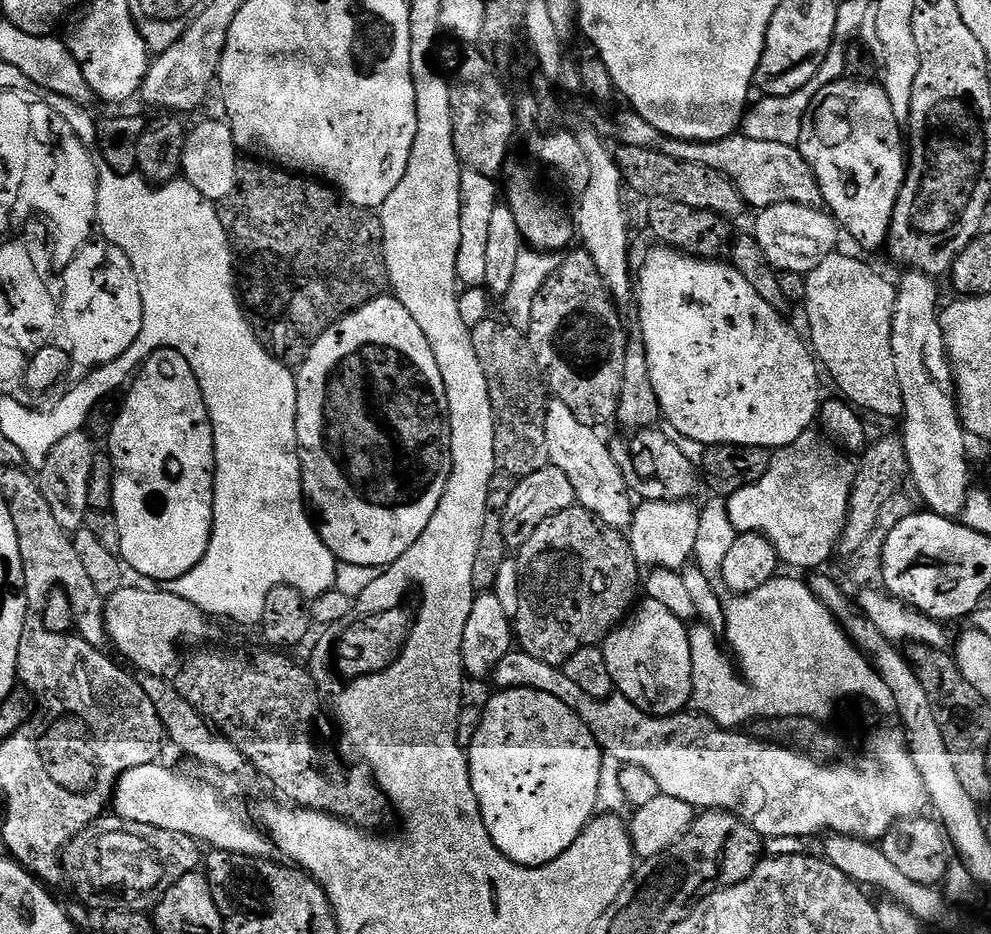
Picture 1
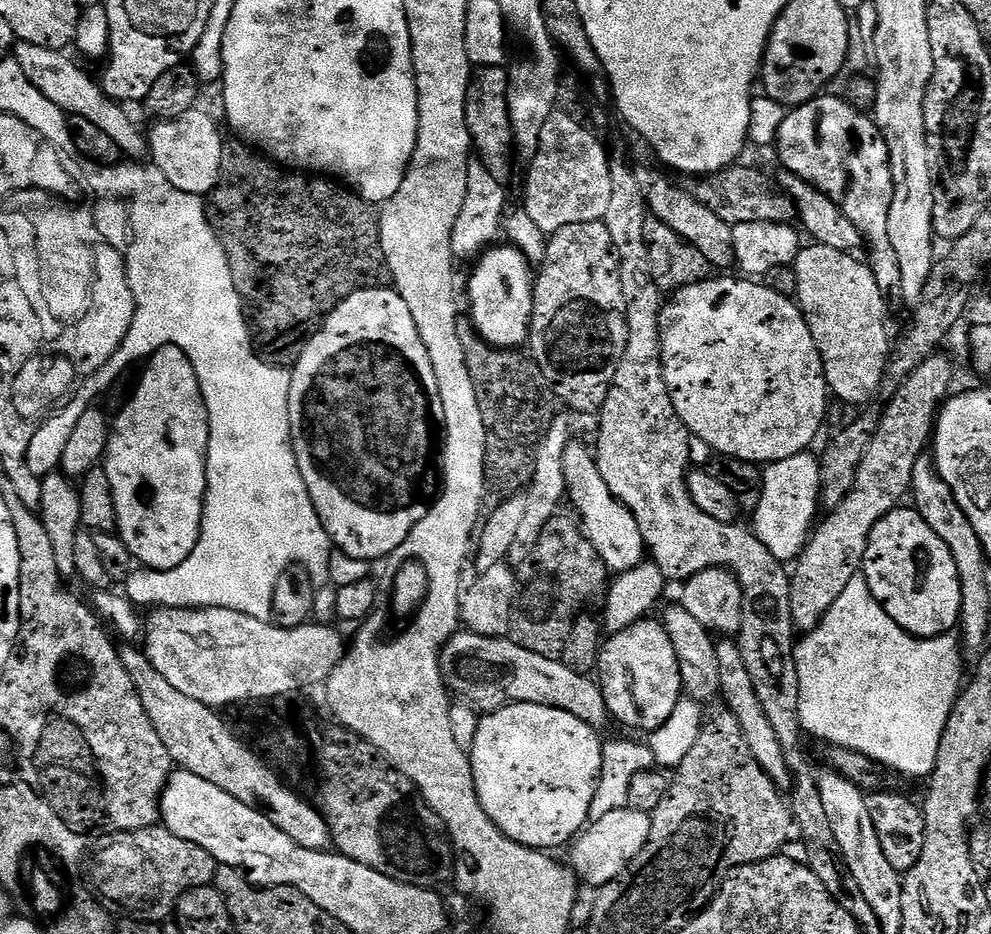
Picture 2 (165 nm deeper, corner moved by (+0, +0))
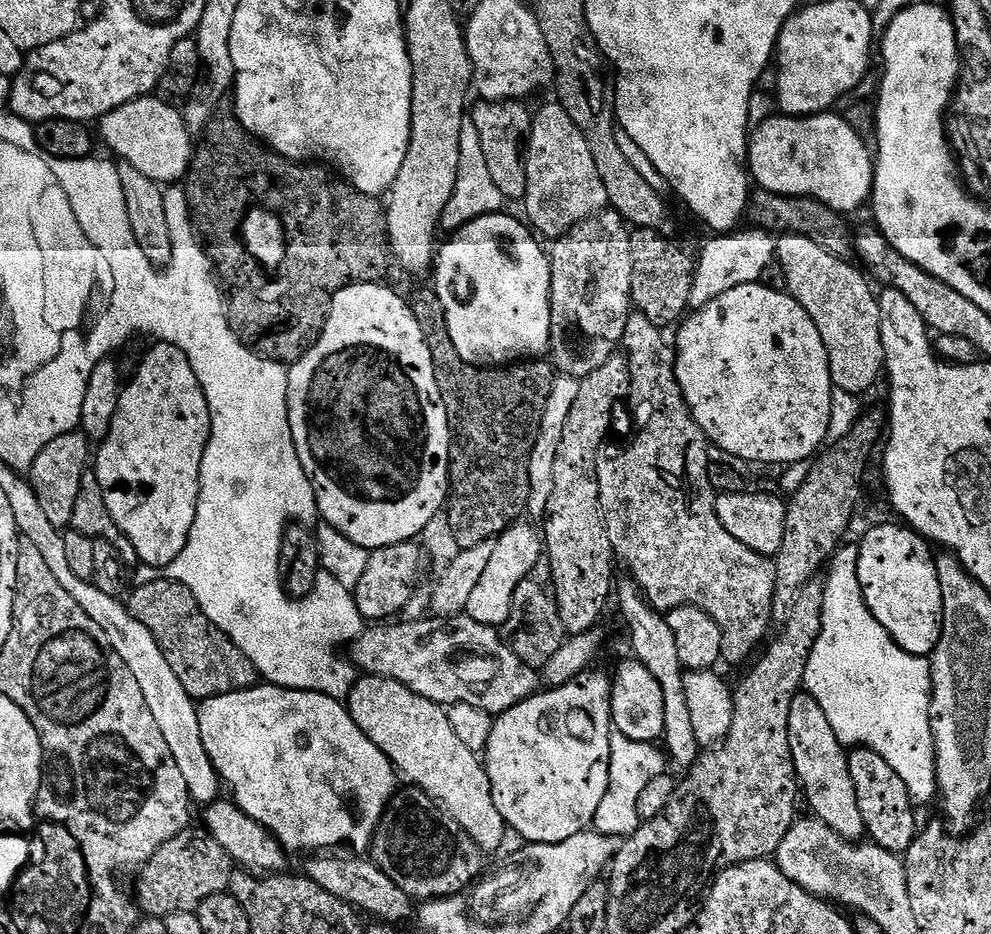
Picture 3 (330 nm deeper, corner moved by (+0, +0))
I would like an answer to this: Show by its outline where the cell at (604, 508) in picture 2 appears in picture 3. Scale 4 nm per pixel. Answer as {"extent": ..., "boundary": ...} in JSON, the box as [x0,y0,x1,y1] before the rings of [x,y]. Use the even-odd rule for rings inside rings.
{"extent":[614,578,702,770],"boundary":[[[624,578],[614,588],[614,596],[620,599],[620,612],[628,623],[628,632],[632,635],[631,655],[654,674],[658,686],[662,686],[662,710],[664,711],[663,747],[666,749],[667,759],[676,768],[687,770],[691,768],[702,751],[698,738],[694,738],[694,725],[690,722],[690,709],[686,703],[684,678],[686,669],[681,666],[678,658],[678,642],[674,642],[674,630],[670,630],[667,619],[649,604],[643,592],[636,585],[635,580]]]}

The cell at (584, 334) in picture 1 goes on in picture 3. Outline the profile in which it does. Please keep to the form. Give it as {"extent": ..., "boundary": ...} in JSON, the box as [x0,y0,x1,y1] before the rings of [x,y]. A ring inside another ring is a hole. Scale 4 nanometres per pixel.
{"extent":[550,210,634,376],"boundary":[[[605,210],[575,224],[550,248],[550,360],[559,375],[589,376],[598,366],[606,366],[611,356],[617,355],[626,322],[634,311],[631,241],[628,221],[614,210]]]}

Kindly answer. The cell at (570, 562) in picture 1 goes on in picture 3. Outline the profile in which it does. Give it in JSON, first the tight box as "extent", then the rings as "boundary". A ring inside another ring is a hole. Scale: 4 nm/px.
{"extent":[502,558,566,670],"boundary":[[[541,558],[534,570],[530,570],[530,574],[526,574],[522,582],[518,582],[518,590],[514,590],[512,609],[502,626],[502,635],[505,642],[512,645],[514,654],[518,654],[524,664],[537,670],[542,669],[563,646],[566,633],[558,614],[556,588],[552,584],[552,571],[547,559]]]}

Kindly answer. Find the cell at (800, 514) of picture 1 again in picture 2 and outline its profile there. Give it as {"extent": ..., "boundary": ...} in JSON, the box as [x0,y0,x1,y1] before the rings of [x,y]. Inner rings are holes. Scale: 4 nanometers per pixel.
{"extent":[752,451,821,563],"boundary":[[[811,451],[791,455],[765,467],[754,512],[752,529],[780,563],[793,563],[808,543],[818,510],[820,511],[821,468],[819,457]]]}

